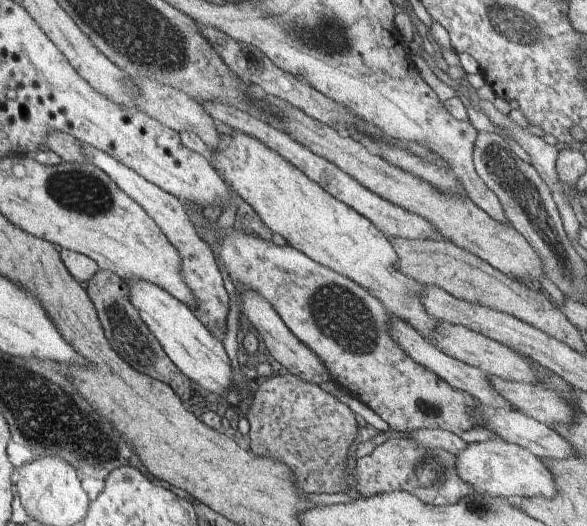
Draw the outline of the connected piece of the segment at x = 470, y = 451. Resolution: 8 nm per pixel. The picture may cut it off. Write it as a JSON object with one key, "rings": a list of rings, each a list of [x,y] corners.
{"rings":[[[499,438],[468,443],[456,455],[456,472],[479,493],[497,498],[514,501],[531,496],[550,498],[556,492],[551,472],[534,453]]]}

